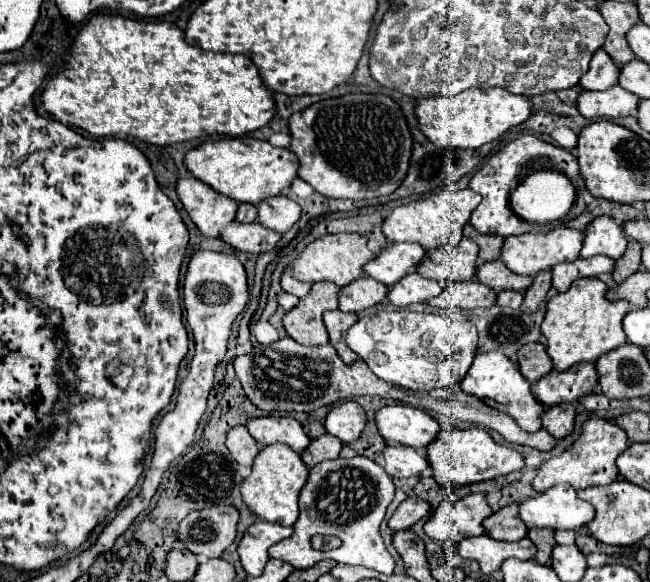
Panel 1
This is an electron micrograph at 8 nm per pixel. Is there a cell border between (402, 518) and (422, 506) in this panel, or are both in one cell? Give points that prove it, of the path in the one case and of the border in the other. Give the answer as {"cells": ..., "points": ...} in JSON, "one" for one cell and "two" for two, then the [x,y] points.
{"cells":"one","points":[[406,519]]}

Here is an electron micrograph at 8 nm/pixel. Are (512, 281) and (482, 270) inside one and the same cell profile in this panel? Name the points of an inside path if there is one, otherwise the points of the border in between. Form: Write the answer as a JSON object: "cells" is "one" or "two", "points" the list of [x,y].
{"cells":"one","points":[[497,273]]}

